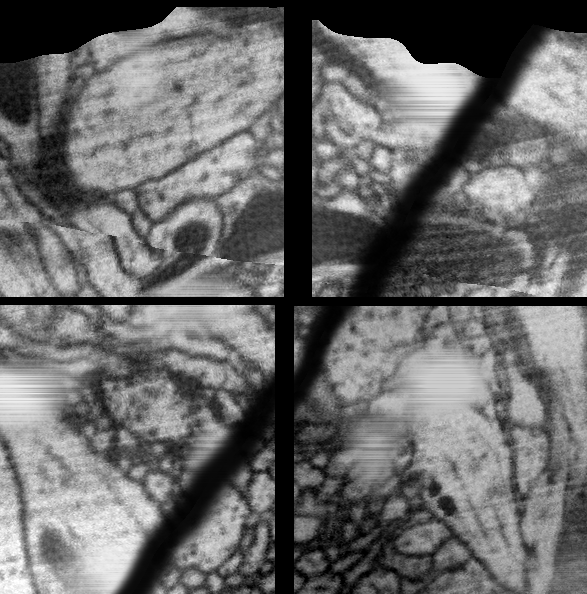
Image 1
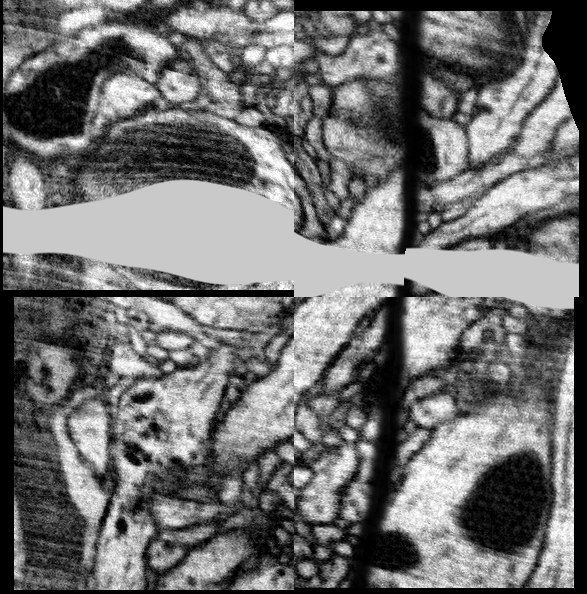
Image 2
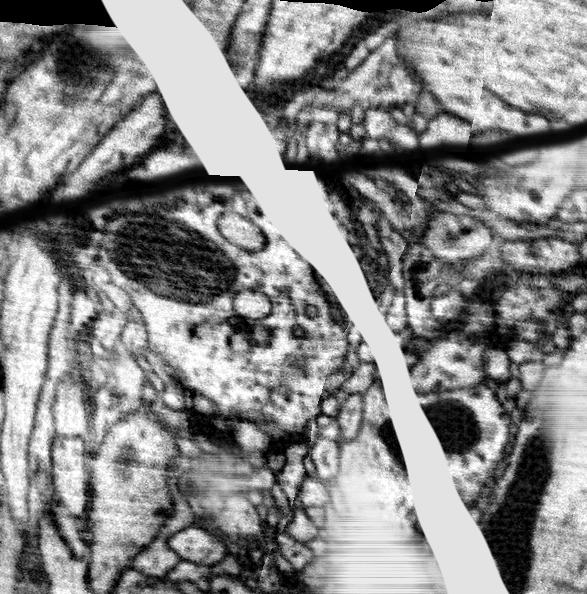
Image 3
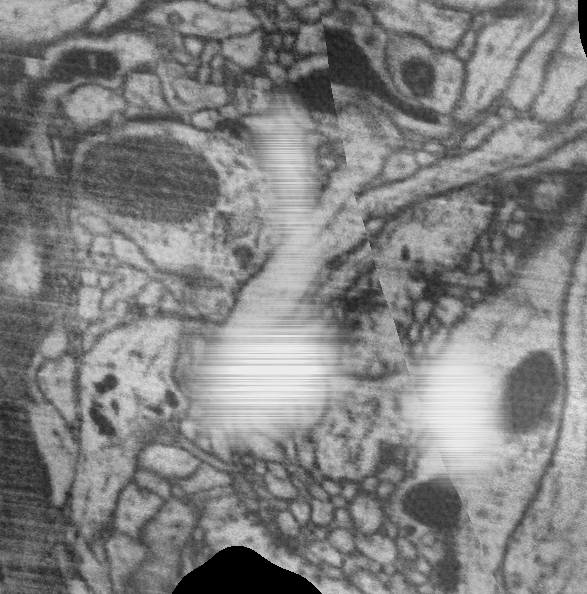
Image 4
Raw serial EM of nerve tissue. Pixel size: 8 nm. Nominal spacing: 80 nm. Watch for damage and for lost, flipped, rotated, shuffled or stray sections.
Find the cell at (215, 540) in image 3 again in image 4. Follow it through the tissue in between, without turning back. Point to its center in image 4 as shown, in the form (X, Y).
(169, 461)

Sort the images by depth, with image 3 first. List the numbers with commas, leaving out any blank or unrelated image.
3, 1, 4, 2

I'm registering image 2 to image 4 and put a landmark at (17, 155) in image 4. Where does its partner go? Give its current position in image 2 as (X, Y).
(56, 143)

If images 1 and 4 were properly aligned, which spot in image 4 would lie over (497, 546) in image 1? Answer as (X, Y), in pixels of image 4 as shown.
(104, 471)

